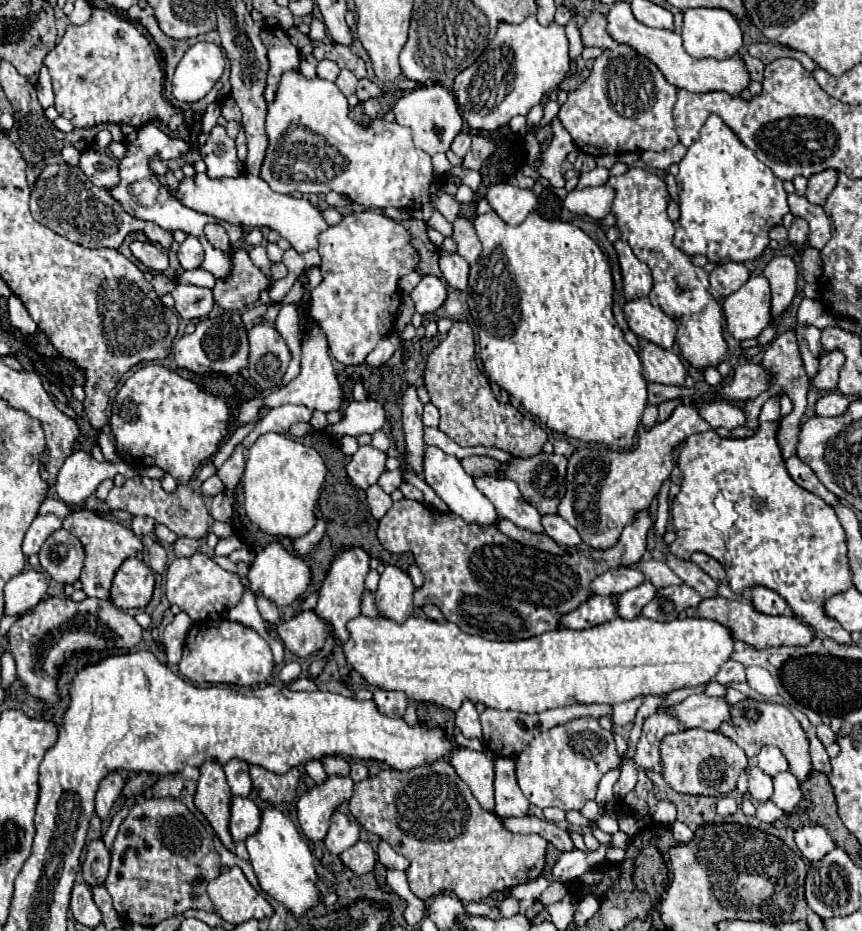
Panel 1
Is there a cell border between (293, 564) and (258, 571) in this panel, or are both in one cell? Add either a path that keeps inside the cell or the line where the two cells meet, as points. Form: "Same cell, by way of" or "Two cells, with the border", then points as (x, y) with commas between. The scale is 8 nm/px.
Same cell, by way of (275, 571)

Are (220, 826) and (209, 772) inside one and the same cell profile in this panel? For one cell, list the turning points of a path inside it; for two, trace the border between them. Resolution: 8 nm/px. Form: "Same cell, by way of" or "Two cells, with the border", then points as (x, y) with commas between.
Same cell, by way of (202, 786)

